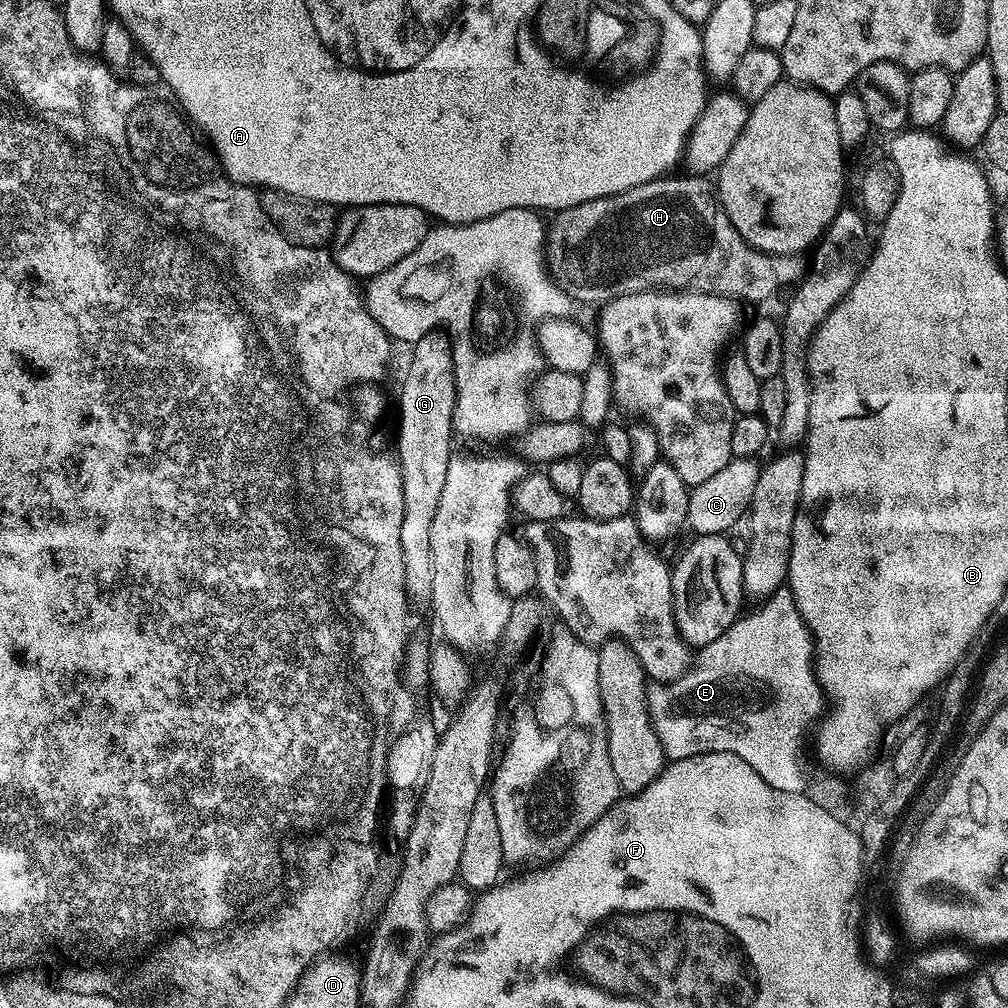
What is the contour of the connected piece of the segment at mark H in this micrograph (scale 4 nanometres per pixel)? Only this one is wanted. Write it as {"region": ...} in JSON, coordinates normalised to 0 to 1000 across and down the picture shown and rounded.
{"region":[[[663,173],[654,179],[646,179],[637,185],[629,185],[620,190],[614,190],[601,196],[589,196],[585,200],[577,200],[568,206],[562,206],[559,210],[551,211],[549,222],[545,221],[542,226],[542,265],[549,278],[552,279],[557,288],[568,299],[576,298],[579,302],[591,302],[598,304],[604,298],[620,294],[621,292],[633,292],[634,290],[650,290],[652,288],[666,288],[668,290],[698,290],[709,294],[725,294],[731,300],[738,298],[762,298],[773,286],[778,286],[781,282],[789,283],[798,277],[800,265],[798,266],[797,253],[791,252],[764,252],[763,250],[753,250],[738,239],[736,232],[724,220],[720,208],[714,202],[713,193],[708,189],[708,183],[701,174],[698,173]]]}

